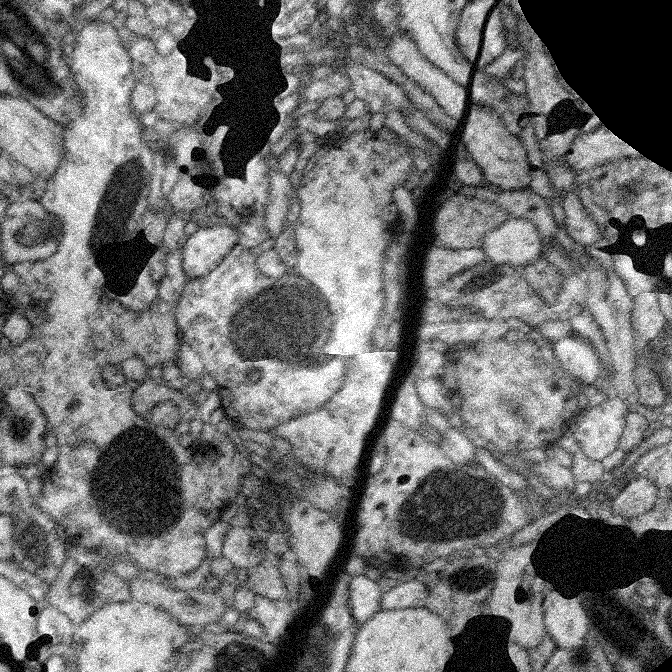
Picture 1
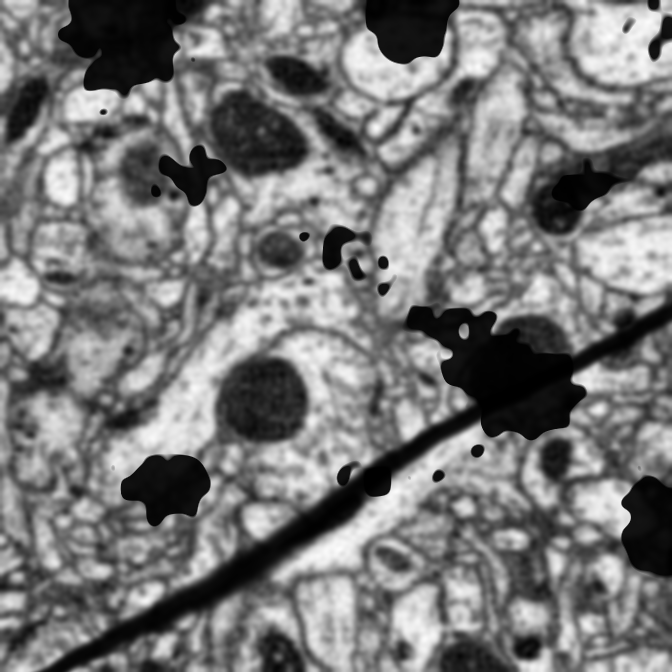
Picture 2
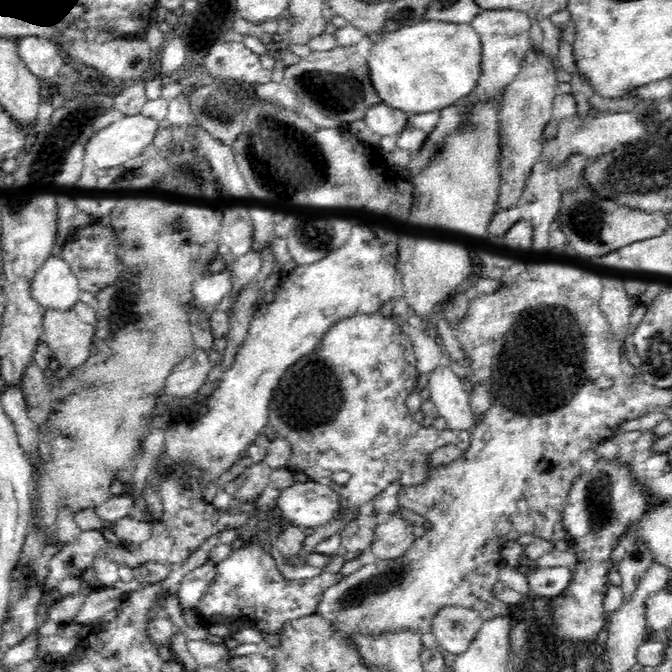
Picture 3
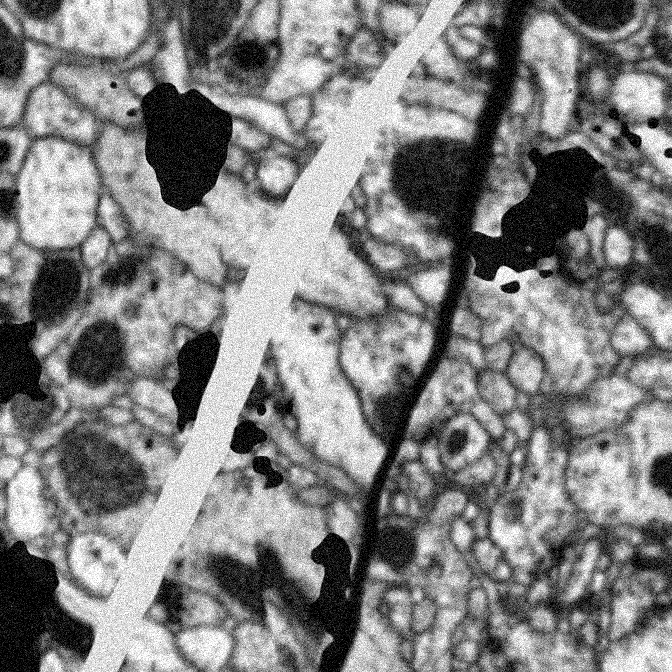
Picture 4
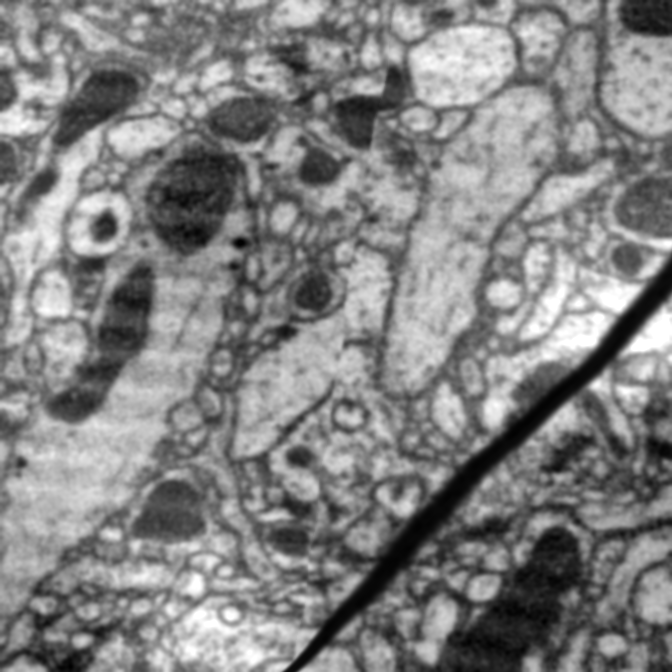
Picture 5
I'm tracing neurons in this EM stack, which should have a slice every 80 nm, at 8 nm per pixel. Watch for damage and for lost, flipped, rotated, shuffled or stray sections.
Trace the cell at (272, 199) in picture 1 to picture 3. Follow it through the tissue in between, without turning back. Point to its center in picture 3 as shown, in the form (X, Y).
(252, 482)

